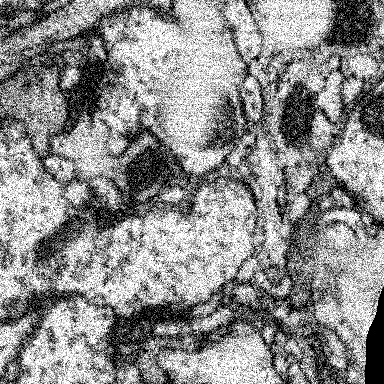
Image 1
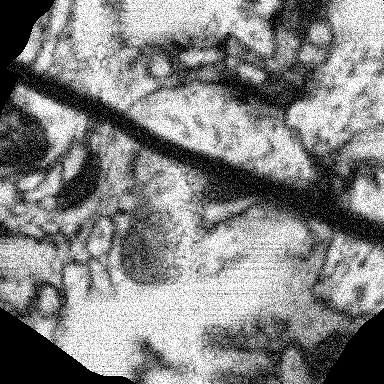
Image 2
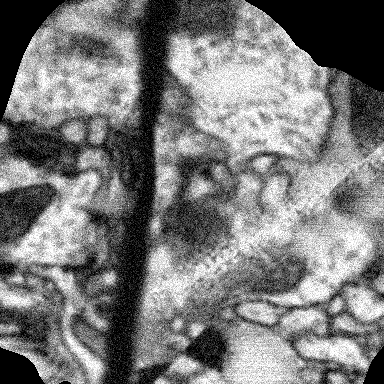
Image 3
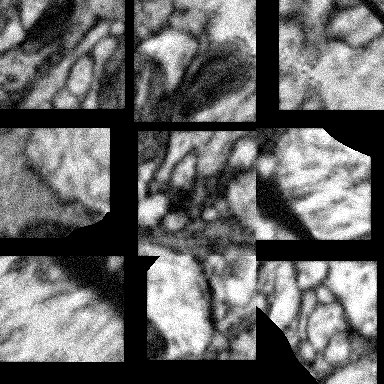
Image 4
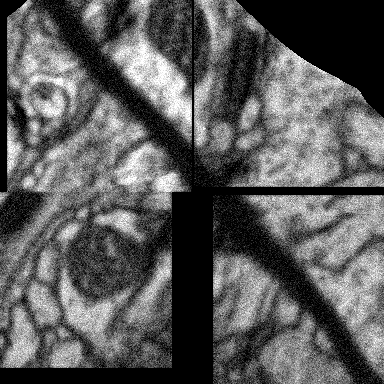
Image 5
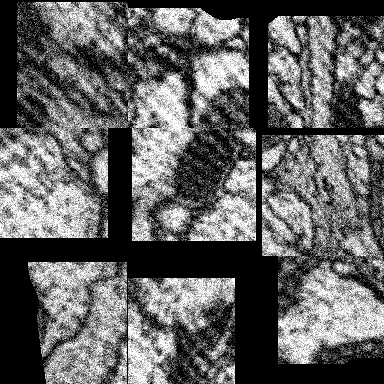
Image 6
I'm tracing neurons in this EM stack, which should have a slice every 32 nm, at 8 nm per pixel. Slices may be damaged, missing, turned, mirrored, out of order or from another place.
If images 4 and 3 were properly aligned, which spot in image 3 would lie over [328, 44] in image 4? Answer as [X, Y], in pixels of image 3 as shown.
[201, 128]

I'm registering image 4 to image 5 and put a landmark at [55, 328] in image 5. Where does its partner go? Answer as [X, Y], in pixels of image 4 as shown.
[315, 287]

